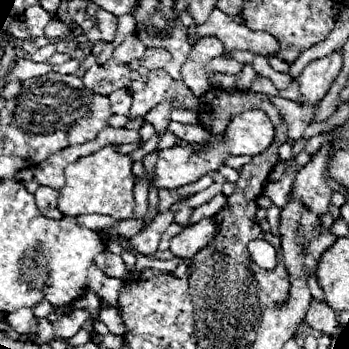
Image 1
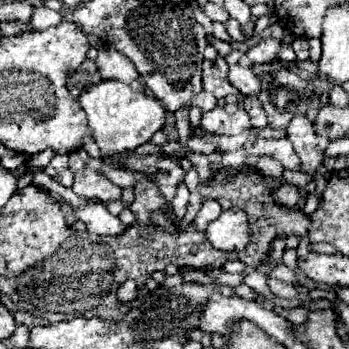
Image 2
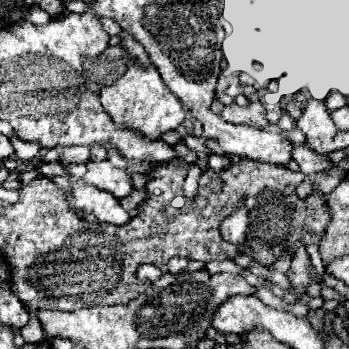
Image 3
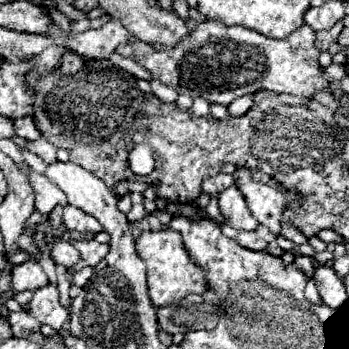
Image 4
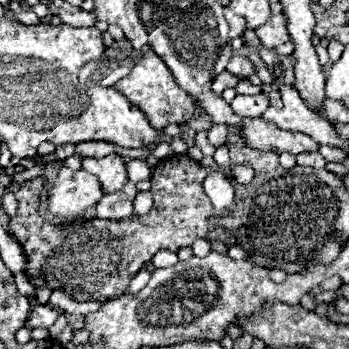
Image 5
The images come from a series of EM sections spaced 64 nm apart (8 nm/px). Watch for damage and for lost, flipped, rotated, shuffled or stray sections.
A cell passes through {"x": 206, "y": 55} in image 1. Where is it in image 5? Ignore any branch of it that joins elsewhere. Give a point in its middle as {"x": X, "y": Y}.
{"x": 309, "y": 160}

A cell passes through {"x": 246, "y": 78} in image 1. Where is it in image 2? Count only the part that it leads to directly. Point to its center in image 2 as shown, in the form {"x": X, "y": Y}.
{"x": 289, "y": 195}

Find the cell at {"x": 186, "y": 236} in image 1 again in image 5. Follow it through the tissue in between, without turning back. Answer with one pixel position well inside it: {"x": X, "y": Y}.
{"x": 71, "y": 192}

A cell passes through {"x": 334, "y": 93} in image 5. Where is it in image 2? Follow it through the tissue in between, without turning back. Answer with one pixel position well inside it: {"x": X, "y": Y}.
{"x": 343, "y": 42}

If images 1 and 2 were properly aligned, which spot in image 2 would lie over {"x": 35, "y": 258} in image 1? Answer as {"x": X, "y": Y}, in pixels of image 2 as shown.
{"x": 25, "y": 92}

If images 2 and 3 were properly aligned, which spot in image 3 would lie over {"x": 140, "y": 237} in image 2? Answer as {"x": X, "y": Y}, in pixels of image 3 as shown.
{"x": 151, "y": 230}

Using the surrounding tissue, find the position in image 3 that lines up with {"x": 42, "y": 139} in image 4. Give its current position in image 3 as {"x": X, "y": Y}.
{"x": 313, "y": 172}

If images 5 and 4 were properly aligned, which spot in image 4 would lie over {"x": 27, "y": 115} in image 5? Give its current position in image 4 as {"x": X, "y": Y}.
{"x": 279, "y": 302}

